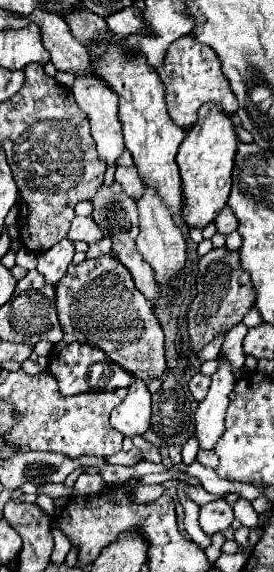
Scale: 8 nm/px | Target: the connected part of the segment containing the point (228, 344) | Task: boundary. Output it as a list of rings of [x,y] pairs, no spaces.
[[[245,322],[235,324],[235,326],[227,332],[225,342],[223,342],[223,346],[221,346],[221,354],[233,364],[233,372],[239,370],[239,368],[243,366],[243,362],[245,362],[245,354],[243,354],[241,342],[243,342],[247,330],[249,330],[249,328],[245,326]]]

